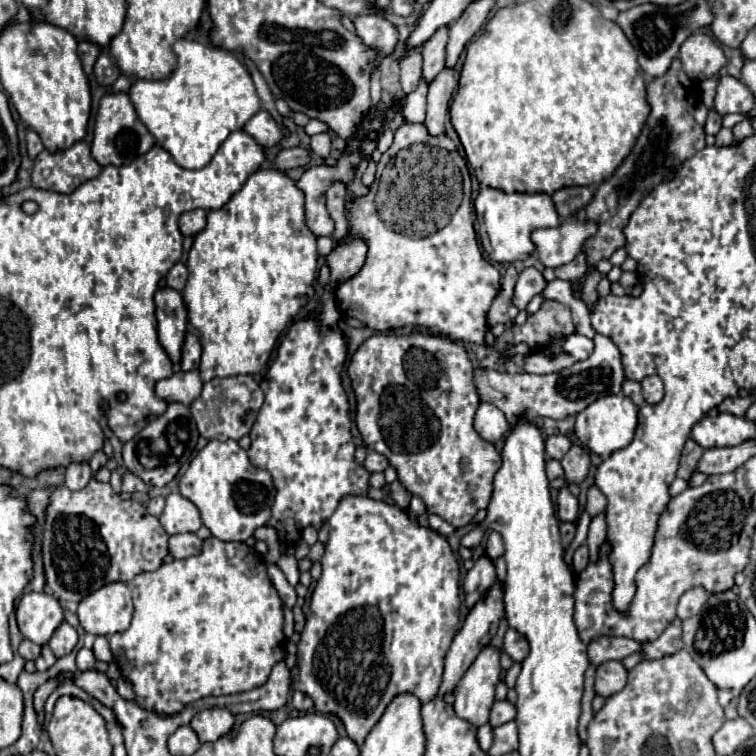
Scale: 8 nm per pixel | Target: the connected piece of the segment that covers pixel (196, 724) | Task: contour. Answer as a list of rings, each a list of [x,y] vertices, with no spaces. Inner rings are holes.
[[[210,708],[210,710],[202,710],[198,712],[192,720],[190,726],[194,728],[194,732],[198,734],[198,738],[202,742],[214,742],[220,736],[228,734],[234,726],[234,716],[230,710],[224,708]]]

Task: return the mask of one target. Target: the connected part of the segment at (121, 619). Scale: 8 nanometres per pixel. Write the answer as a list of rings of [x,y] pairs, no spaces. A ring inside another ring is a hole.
[[[124,582],[104,584],[78,604],[80,626],[96,636],[124,632],[132,620],[132,594]]]

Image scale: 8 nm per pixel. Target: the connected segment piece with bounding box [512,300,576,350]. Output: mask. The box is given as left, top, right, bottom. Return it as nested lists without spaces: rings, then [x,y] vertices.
[[[546,300],[536,314],[530,314],[528,320],[512,328],[514,340],[528,344],[532,350],[538,350],[542,344],[550,344],[562,336],[576,332],[570,308],[556,300]]]

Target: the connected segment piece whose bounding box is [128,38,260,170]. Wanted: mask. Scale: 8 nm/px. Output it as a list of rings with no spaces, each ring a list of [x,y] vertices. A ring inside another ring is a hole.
[[[186,38],[174,44],[174,52],[178,66],[172,76],[154,82],[134,80],[128,96],[138,118],[158,140],[158,146],[168,150],[178,166],[198,170],[212,160],[230,132],[242,130],[260,110],[260,98],[246,66],[236,54]]]

